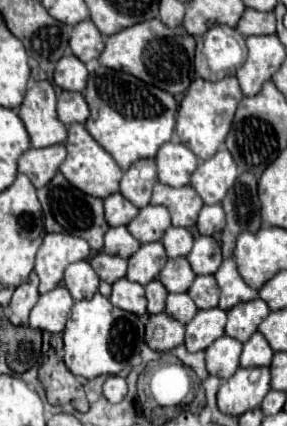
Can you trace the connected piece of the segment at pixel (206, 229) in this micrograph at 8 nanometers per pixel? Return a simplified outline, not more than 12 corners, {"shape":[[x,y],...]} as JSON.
{"shape":[[205,205],[197,219],[201,235],[217,235],[225,227],[221,205]]}

